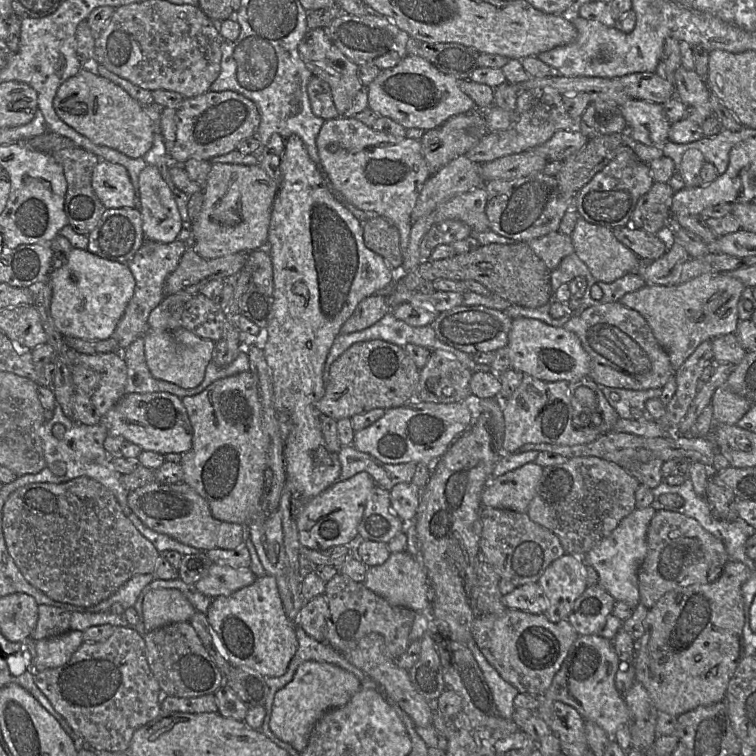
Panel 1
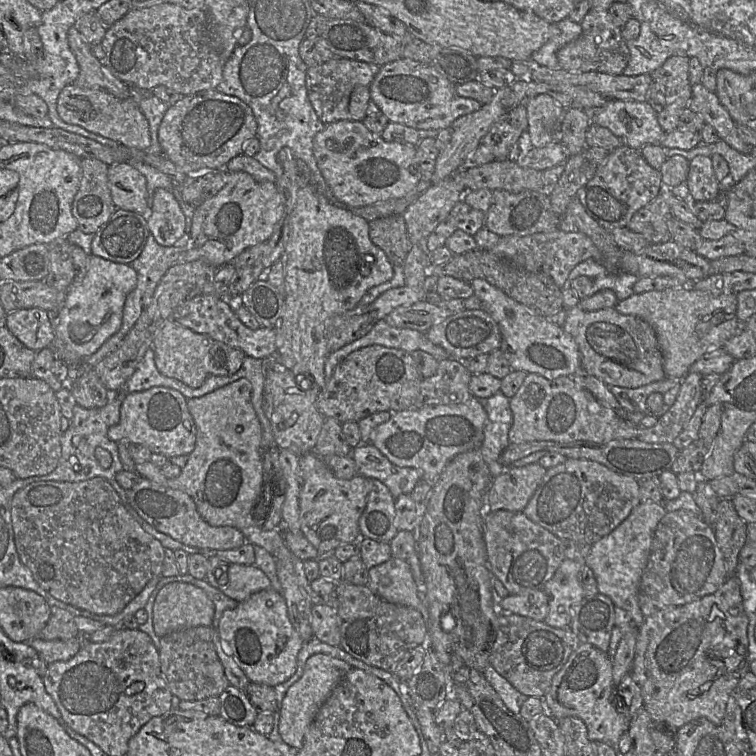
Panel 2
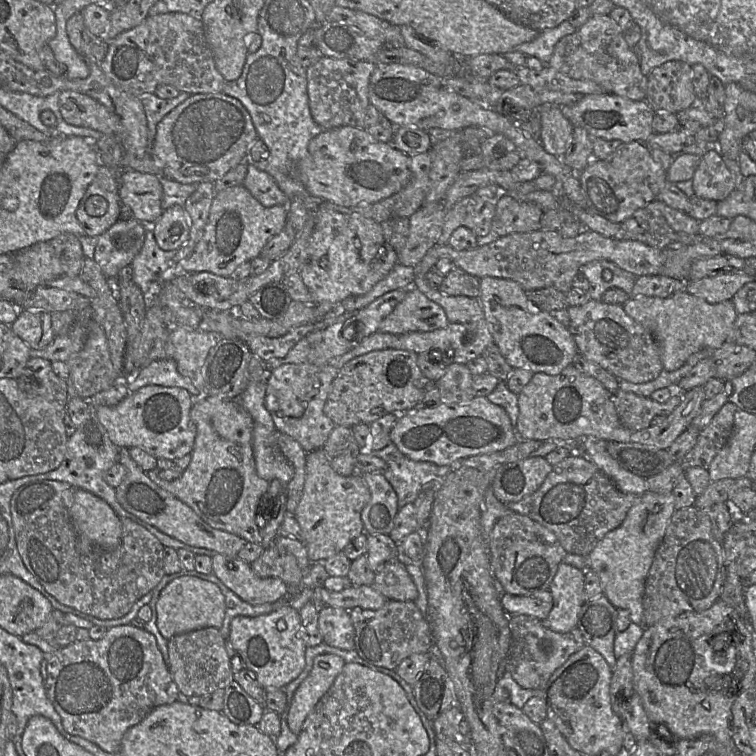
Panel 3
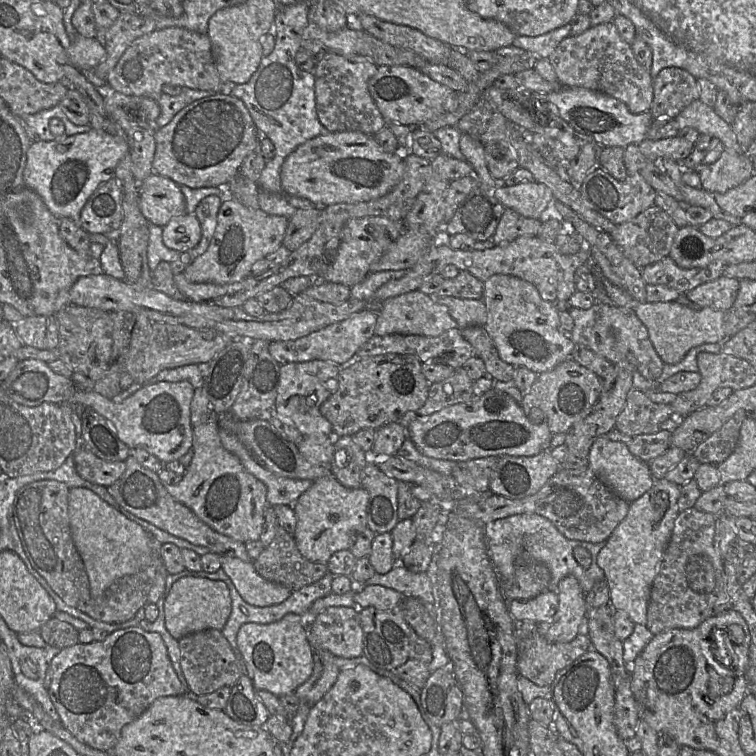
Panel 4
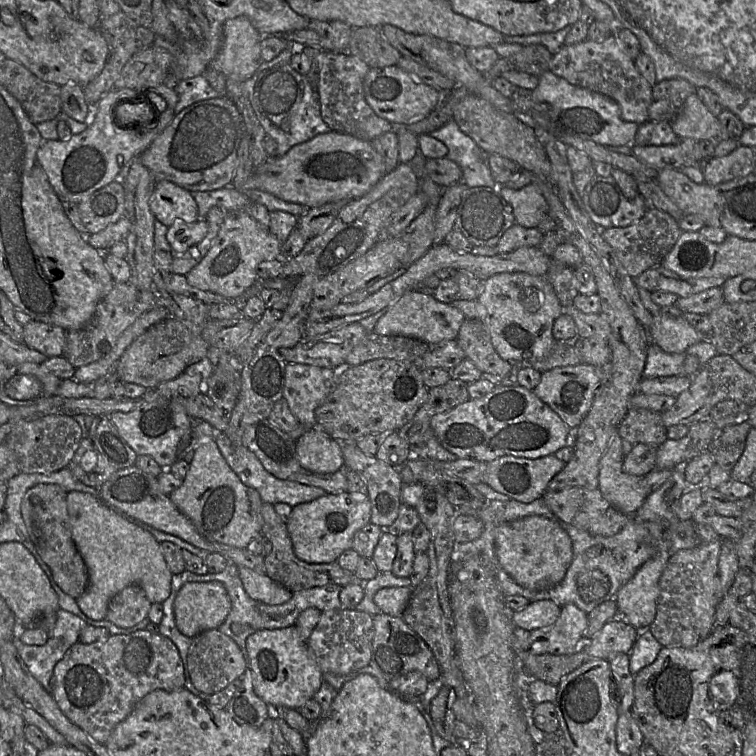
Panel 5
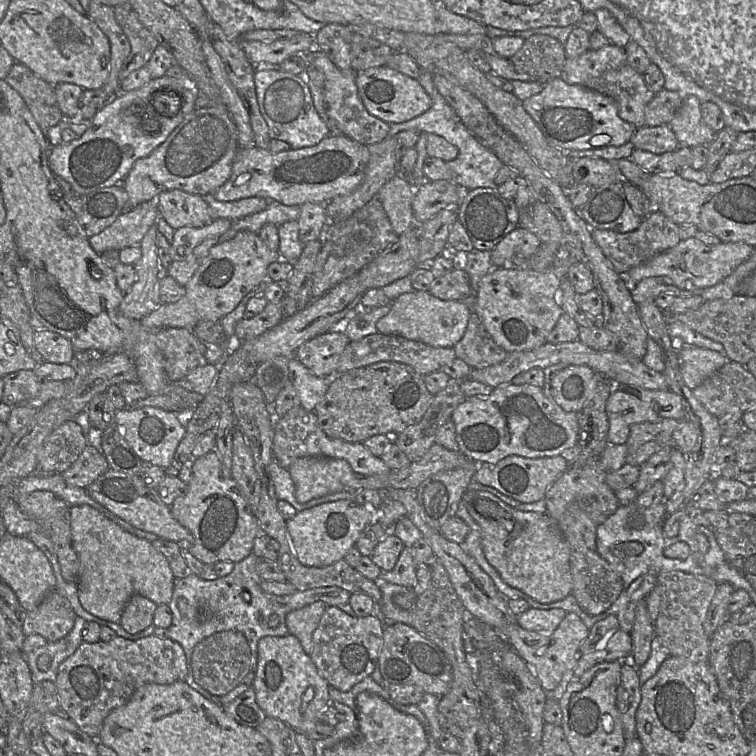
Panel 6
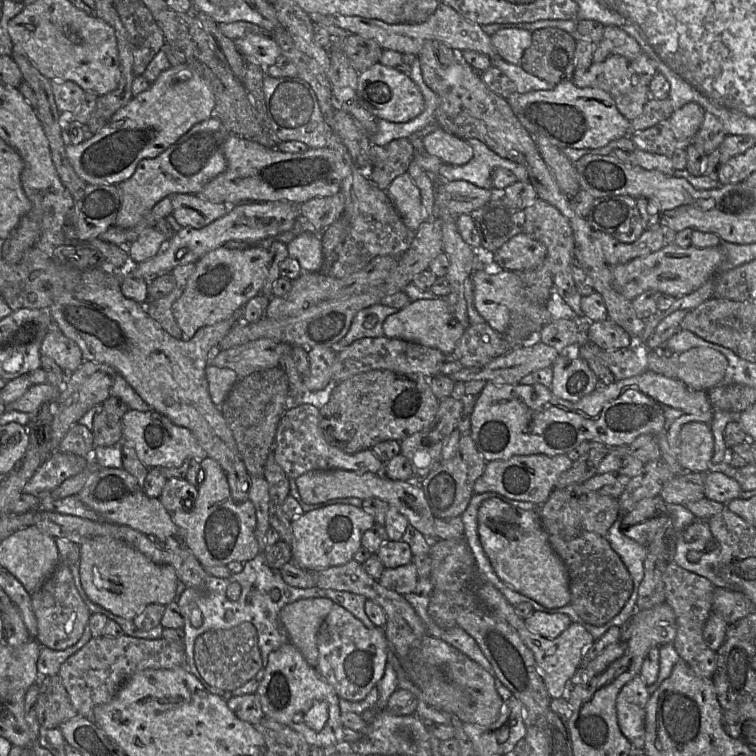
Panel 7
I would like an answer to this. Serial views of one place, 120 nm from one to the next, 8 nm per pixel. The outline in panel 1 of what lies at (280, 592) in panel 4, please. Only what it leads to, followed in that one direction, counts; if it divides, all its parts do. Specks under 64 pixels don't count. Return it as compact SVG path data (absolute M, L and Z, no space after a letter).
M212 563L208 572L194 586L200 593L214 598L228 596L252 584L256 578L250 567L232 568L228 565Z

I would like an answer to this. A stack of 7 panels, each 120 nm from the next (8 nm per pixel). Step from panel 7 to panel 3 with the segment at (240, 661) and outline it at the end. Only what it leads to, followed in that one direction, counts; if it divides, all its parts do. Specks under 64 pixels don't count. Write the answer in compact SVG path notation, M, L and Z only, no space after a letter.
M214 627L182 633L168 640L167 666L181 694L186 697L208 695L225 689L234 680L225 643L220 630Z

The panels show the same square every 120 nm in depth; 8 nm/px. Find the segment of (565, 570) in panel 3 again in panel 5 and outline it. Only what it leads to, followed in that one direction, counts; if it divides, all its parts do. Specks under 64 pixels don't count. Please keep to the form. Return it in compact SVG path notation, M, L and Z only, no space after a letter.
M566 604L561 607L561 614L554 624L544 629L530 631L523 653L535 655L570 655L575 653L584 643L584 635L587 629L587 614L574 604Z

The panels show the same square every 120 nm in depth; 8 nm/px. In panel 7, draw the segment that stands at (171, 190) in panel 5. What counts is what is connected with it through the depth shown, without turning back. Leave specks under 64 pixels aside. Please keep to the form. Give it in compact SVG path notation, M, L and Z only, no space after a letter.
M175 194L171 196L173 211L172 215L182 227L191 227L194 229L201 229L215 220L221 218L226 213L231 211L230 204L244 204L244 203L214 203L195 194Z

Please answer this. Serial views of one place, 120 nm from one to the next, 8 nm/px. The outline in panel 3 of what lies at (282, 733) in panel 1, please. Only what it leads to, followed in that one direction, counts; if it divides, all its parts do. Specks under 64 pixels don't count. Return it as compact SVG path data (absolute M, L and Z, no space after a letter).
M319 654L314 658L309 675L296 689L287 713L291 732L299 735L308 714L321 697L329 690L345 661L334 654Z

